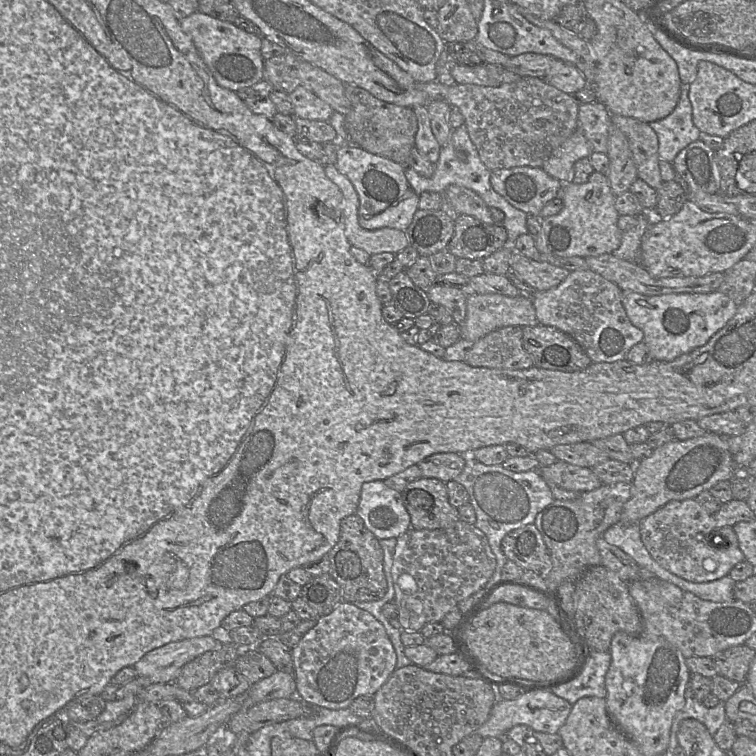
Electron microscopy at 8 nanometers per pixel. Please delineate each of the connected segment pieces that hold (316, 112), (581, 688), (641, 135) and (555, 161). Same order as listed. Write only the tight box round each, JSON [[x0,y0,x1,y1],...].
[[289,85,334,121],[551,650,611,705],[611,114,663,190],[542,130,592,182]]

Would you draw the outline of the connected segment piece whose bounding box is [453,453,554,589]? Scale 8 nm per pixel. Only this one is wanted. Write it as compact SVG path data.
M473 453L461 455L464 456L465 466L453 480L468 492L469 503L476 514L474 525L486 535L496 557L494 573L483 587L486 589L502 578L502 568L508 560L501 549L502 539L513 530L534 523L536 515L549 506L554 498L548 484L540 476L539 469L512 472L502 465L485 465L476 460Z

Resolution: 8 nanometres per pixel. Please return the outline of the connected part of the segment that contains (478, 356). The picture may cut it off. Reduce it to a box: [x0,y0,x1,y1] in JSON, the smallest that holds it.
[464,326,534,370]

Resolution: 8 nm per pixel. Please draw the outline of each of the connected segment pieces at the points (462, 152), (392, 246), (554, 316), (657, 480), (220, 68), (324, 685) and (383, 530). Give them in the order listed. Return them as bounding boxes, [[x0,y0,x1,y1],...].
[[406,124,528,250],[324,164,409,255],[532,270,644,363],[618,432,736,524],[180,10,265,92],[290,602,396,709],[356,480,410,540]]

